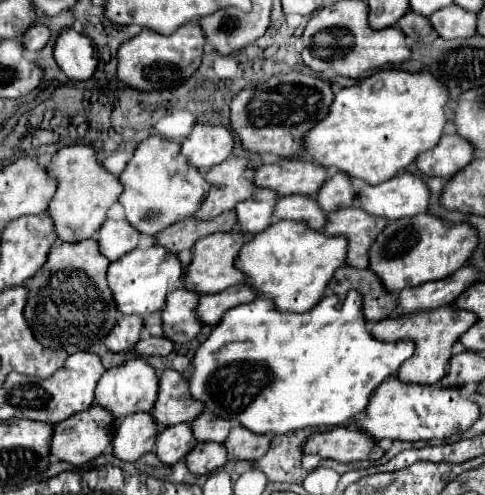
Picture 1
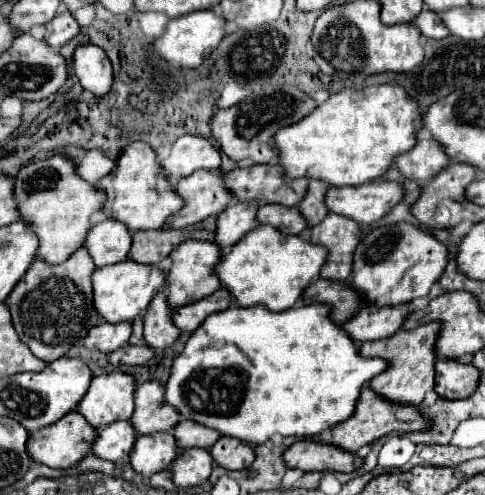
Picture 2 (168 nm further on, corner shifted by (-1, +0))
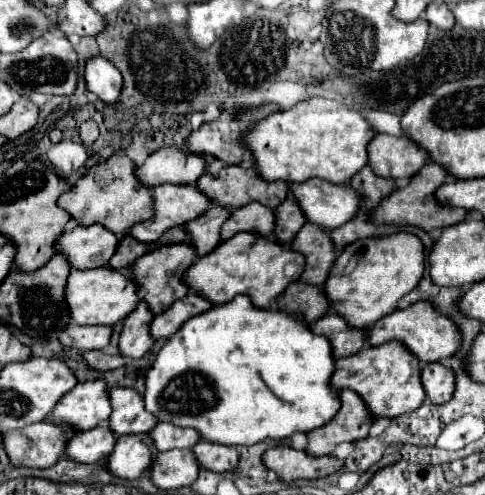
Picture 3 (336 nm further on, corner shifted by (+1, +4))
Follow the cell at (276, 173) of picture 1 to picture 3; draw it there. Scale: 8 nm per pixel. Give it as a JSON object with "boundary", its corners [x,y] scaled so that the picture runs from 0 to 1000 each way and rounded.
{"boundary":[[[441,317],[435,329],[427,331],[425,345],[408,362],[404,374],[437,406],[445,406],[449,414],[470,418],[470,422],[503,418],[503,414],[511,414],[520,406],[532,406],[532,410],[565,422],[565,418],[573,418],[594,398],[594,374],[586,366],[561,366],[561,370],[553,370],[553,366],[536,362],[536,354],[528,354],[528,345],[520,345],[520,337],[503,341],[495,333],[466,333],[462,325],[454,325],[445,317]]]}

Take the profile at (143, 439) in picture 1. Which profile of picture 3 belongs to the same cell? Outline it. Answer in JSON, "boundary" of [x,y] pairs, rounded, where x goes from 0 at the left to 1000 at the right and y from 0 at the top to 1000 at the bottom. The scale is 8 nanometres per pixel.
{"boundary":[[[206,859],[181,871],[157,871],[136,899],[136,919],[165,935],[219,931],[239,903],[239,879],[223,871],[223,859]]]}

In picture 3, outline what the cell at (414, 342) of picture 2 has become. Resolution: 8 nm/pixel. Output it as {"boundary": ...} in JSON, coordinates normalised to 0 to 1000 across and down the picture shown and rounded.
{"boundary":[[[800,689],[775,701],[759,697],[734,717],[697,725],[685,778],[693,786],[726,786],[746,798],[771,842],[816,842],[862,826],[878,806],[878,790],[866,770],[866,749],[866,729],[841,709],[833,693]]]}

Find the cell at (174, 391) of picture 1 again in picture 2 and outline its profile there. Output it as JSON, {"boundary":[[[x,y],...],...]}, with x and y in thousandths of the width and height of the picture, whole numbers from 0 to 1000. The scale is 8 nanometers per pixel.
{"boundary":[[[305,770],[276,790],[276,834],[272,863],[285,879],[309,879],[318,871],[351,871],[367,855],[367,830],[359,830],[334,806],[334,778],[326,770]]]}

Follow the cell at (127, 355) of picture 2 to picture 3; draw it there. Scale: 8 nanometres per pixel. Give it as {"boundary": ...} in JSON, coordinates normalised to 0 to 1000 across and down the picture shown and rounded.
{"boundary":[[[177,709],[173,725],[186,733],[186,741],[206,745],[206,749],[223,749],[223,745],[243,745],[260,737],[260,725],[239,713],[239,717],[219,717],[210,709]]]}

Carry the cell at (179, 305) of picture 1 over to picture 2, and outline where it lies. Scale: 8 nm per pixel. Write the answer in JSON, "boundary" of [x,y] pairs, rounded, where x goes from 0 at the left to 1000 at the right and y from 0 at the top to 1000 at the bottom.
{"boundary":[[[342,588],[318,596],[297,628],[297,689],[318,709],[351,701],[371,677],[359,653],[351,653],[351,632],[355,628],[342,612]]]}

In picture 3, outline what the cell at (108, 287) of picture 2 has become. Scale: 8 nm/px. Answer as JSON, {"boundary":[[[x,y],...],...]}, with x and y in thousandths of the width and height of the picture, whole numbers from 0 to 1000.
{"boundary":[[[227,535],[169,547],[148,543],[136,584],[136,608],[144,616],[148,644],[165,657],[235,657],[280,624],[280,612],[289,608],[285,584],[289,576],[272,560],[260,560],[256,552],[247,552],[247,543],[235,543]]]}

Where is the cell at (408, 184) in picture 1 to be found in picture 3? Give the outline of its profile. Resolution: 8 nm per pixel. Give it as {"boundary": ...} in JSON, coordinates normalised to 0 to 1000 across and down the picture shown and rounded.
{"boundary":[[[668,362],[598,370],[598,390],[610,398],[631,442],[672,467],[697,463],[730,442],[746,406],[746,394],[722,374],[685,374]]]}

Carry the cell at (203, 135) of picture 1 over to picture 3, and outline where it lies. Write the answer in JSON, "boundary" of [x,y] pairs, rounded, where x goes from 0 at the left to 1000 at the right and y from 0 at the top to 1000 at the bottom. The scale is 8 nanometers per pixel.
{"boundary":[[[334,297],[318,305],[297,325],[297,333],[280,337],[280,358],[305,378],[322,378],[334,370],[404,374],[408,358],[421,345],[425,345],[421,317],[384,309],[367,297]]]}

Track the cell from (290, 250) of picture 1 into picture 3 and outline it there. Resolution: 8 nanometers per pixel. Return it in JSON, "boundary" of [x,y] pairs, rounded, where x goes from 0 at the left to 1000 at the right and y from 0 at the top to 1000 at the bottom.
{"boundary":[[[487,471],[478,483],[458,487],[445,507],[412,519],[392,547],[384,547],[379,568],[408,584],[412,596],[429,600],[441,616],[470,612],[487,596],[511,596],[528,620],[553,624],[598,572],[614,568],[627,547],[627,515],[577,495],[569,483],[548,483],[536,475]]]}

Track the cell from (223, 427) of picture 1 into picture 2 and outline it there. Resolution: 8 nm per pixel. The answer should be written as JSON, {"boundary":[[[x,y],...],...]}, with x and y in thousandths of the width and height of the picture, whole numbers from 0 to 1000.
{"boundary":[[[371,851],[355,867],[355,879],[359,879],[371,911],[392,907],[392,903],[433,907],[454,887],[454,879],[445,871],[433,871],[429,863],[416,863],[412,855],[392,855],[392,851]]]}

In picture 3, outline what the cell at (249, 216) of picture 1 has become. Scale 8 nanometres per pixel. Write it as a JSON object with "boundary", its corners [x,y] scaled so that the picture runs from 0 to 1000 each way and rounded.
{"boundary":[[[437,414],[421,434],[412,434],[400,446],[388,446],[379,455],[379,467],[392,475],[392,487],[400,491],[408,515],[429,515],[454,495],[454,459],[462,442],[470,442],[474,426],[466,418]]]}

